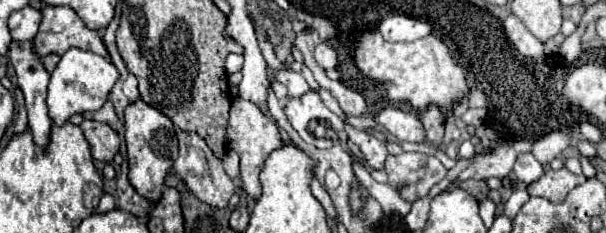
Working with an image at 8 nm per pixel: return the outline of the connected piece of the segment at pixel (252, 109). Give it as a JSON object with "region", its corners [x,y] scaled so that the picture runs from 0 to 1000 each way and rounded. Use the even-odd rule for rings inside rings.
{"region":[[[388,421],[381,438],[381,472],[378,472],[378,541],[375,541],[375,601],[378,627],[384,627],[384,644],[394,661],[398,678],[398,798],[401,815],[414,841],[414,850],[427,850],[431,833],[431,790],[427,790],[427,738],[434,721],[437,678],[467,618],[460,549],[454,532],[450,506],[441,506],[424,446],[411,438],[411,429],[398,429]]]}

